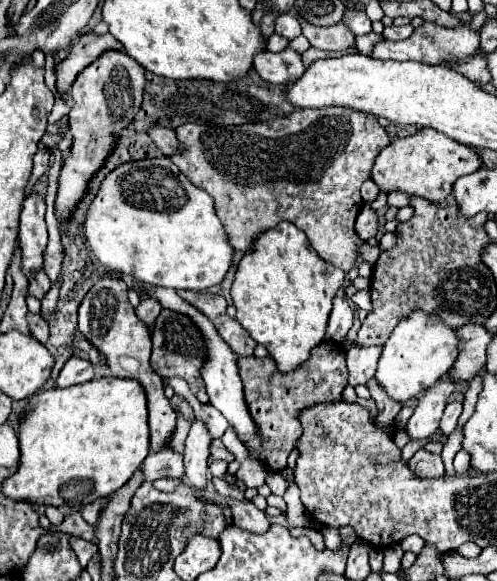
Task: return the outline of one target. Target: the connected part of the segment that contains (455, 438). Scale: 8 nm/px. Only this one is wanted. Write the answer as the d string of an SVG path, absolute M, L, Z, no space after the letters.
M461 428L456 429L448 436L448 440L441 452L443 464L445 464L445 474L453 476L455 468L453 468L453 456L462 448L462 441L464 439L463 431Z

